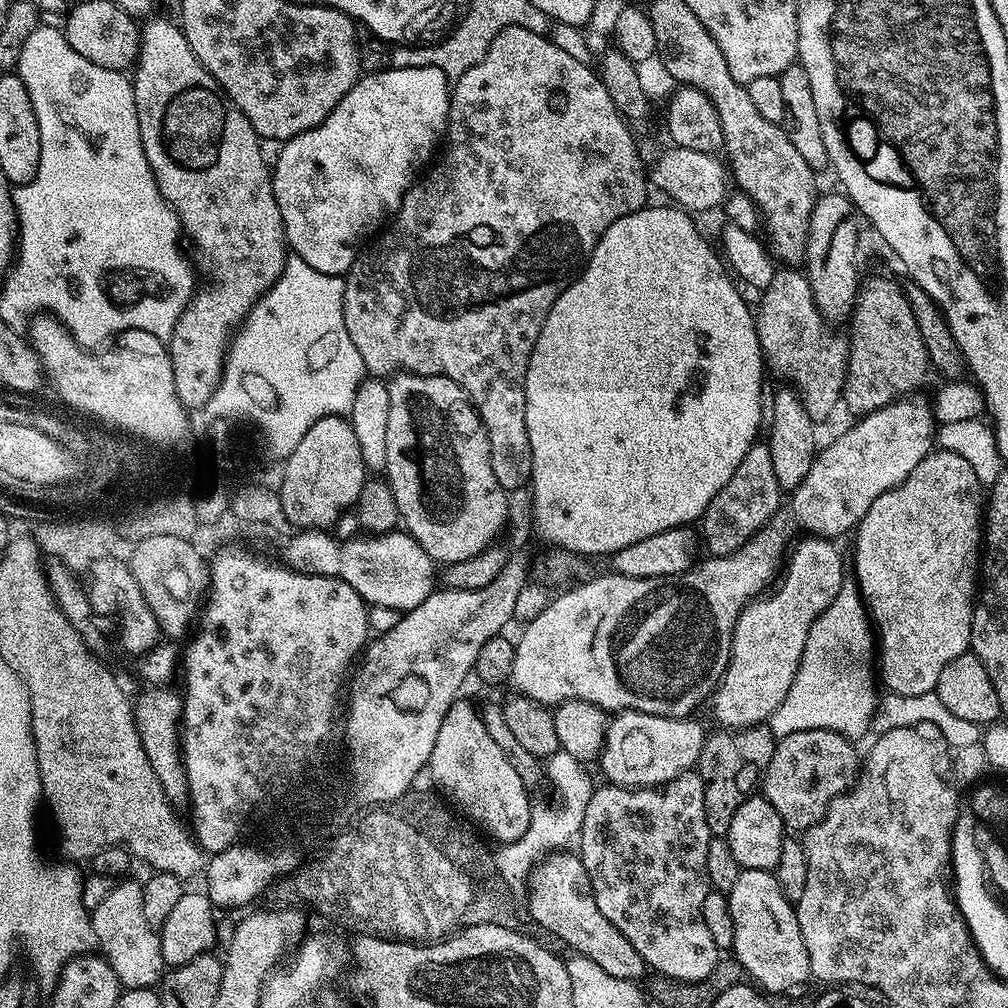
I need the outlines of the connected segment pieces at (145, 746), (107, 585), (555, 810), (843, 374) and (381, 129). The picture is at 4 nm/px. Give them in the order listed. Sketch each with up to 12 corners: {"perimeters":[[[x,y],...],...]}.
{"perimeters":[[[172,686],[135,697],[142,750],[173,806],[188,804],[180,733],[184,701]],[[127,563],[86,575],[92,611],[116,616],[120,644],[143,656],[162,633]],[[558,751],[546,774],[560,805],[537,803],[522,838],[500,848],[505,880],[579,837],[594,783]],[[796,266],[777,267],[754,319],[769,373],[823,426],[841,407],[847,335]],[[432,64],[361,75],[271,169],[284,239],[348,273],[445,139]]]}

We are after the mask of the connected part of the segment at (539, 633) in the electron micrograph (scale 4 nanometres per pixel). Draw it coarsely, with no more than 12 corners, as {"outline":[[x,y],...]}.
{"outline":[[920,394],[819,449],[734,554],[596,576],[523,625],[511,687],[679,720],[724,677],[792,524],[849,535],[933,451]]}

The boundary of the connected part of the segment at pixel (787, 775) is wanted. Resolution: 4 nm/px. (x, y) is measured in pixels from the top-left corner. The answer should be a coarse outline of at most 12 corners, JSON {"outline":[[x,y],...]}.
{"outline":[[828,729],[777,739],[762,794],[803,834],[862,768]]}

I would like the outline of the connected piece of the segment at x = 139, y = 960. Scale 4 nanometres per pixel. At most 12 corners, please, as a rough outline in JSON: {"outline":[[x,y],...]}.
{"outline":[[128,879],[91,909],[99,951],[128,990],[159,985],[160,933]]}

